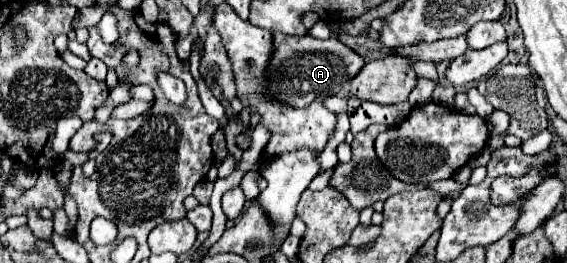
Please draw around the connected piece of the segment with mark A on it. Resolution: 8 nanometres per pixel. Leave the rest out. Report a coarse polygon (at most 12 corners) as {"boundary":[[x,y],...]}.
{"boundary":[[273,33],[269,91],[291,107],[345,95],[365,63],[337,37]]}

